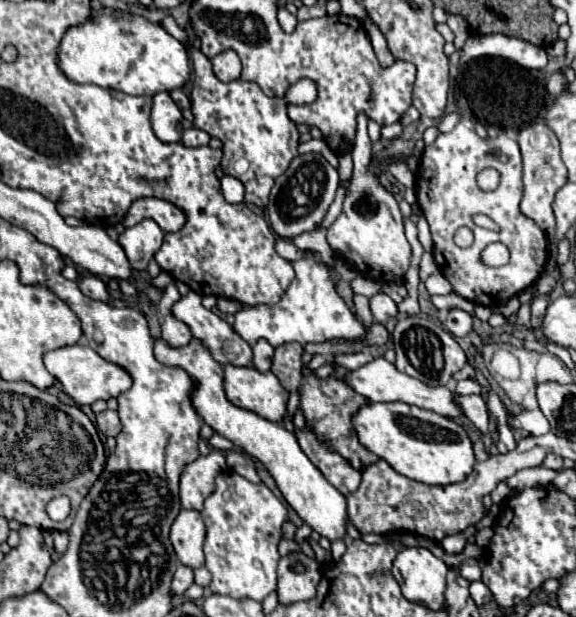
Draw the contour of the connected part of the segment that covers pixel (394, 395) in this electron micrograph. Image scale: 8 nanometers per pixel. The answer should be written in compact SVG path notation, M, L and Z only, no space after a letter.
M378 357L374 359L372 363L356 369L356 371L350 371L348 377L346 377L346 383L358 391L360 395L368 397L370 401L374 403L390 403L390 401L402 401L402 403L408 403L408 405L416 405L420 409L430 409L442 417L460 417L462 415L462 409L458 405L458 401L454 399L454 393L444 387L444 385L438 385L438 387L430 387L410 375L404 375L400 373L392 363L388 363L384 357Z

